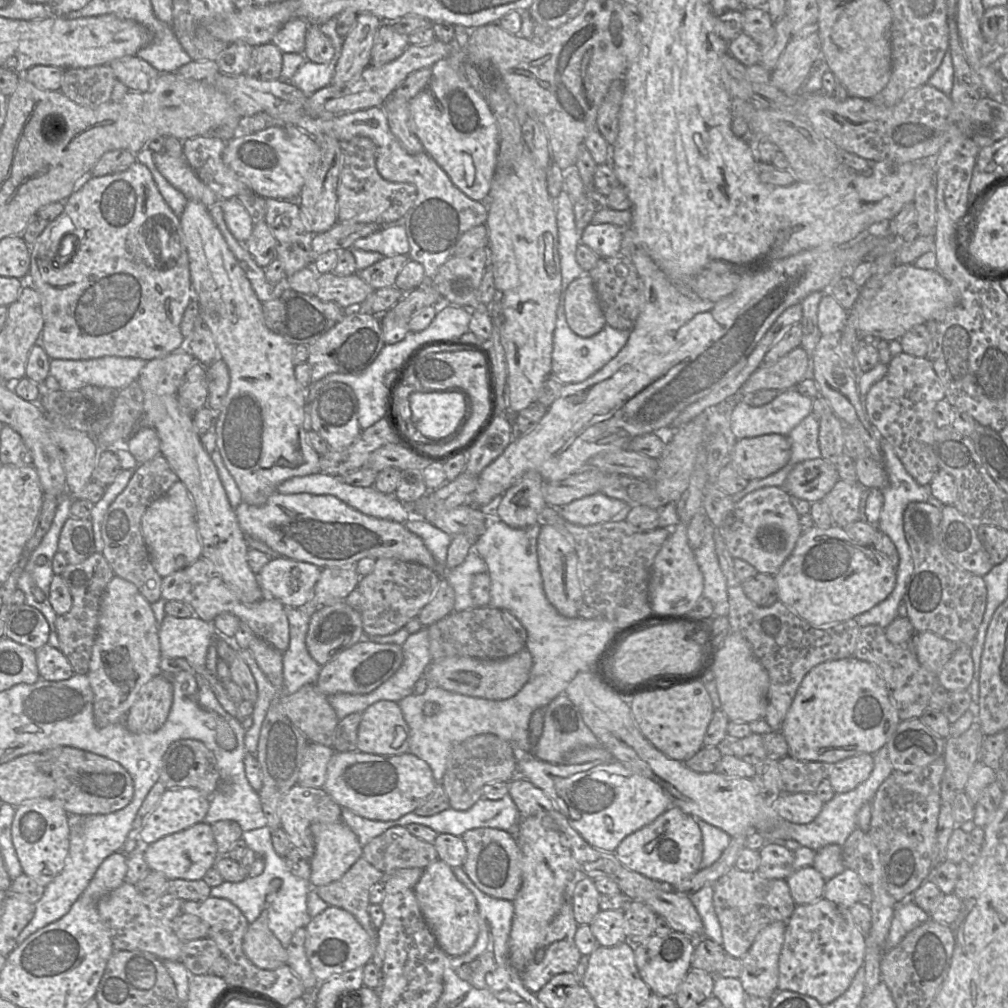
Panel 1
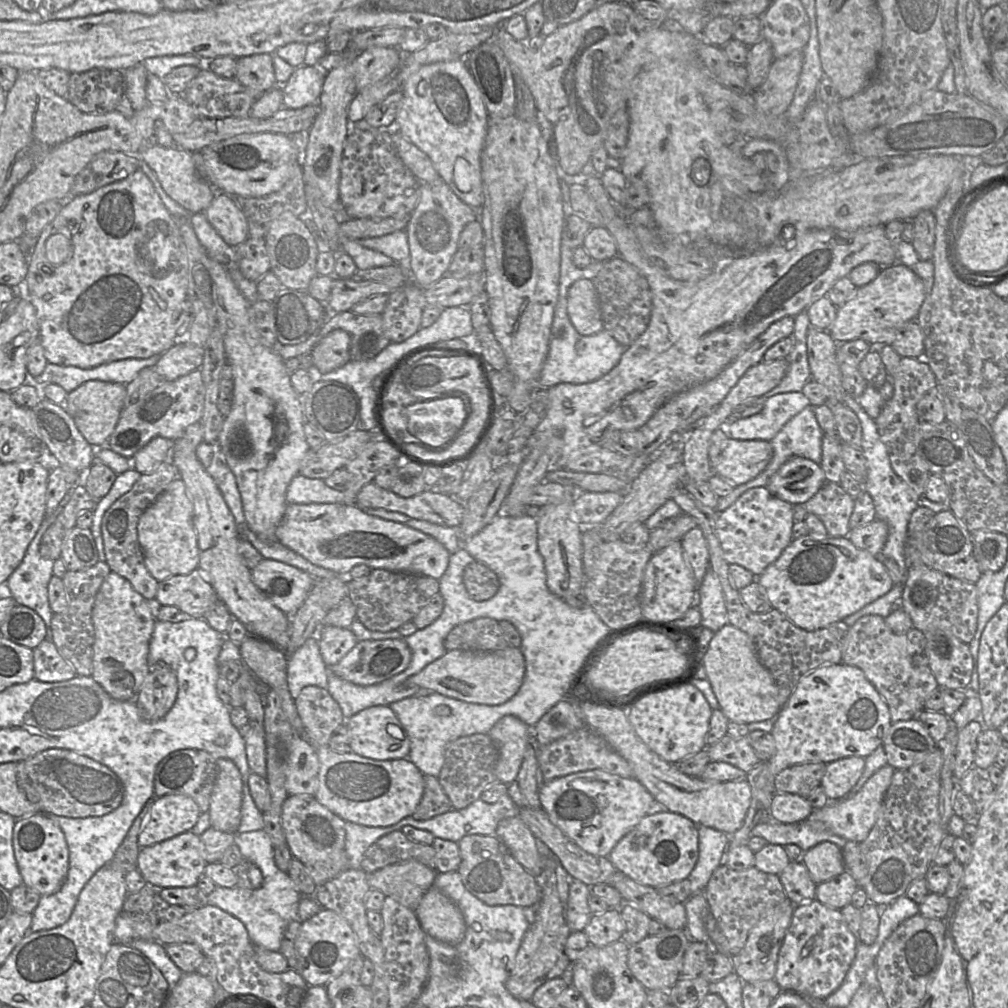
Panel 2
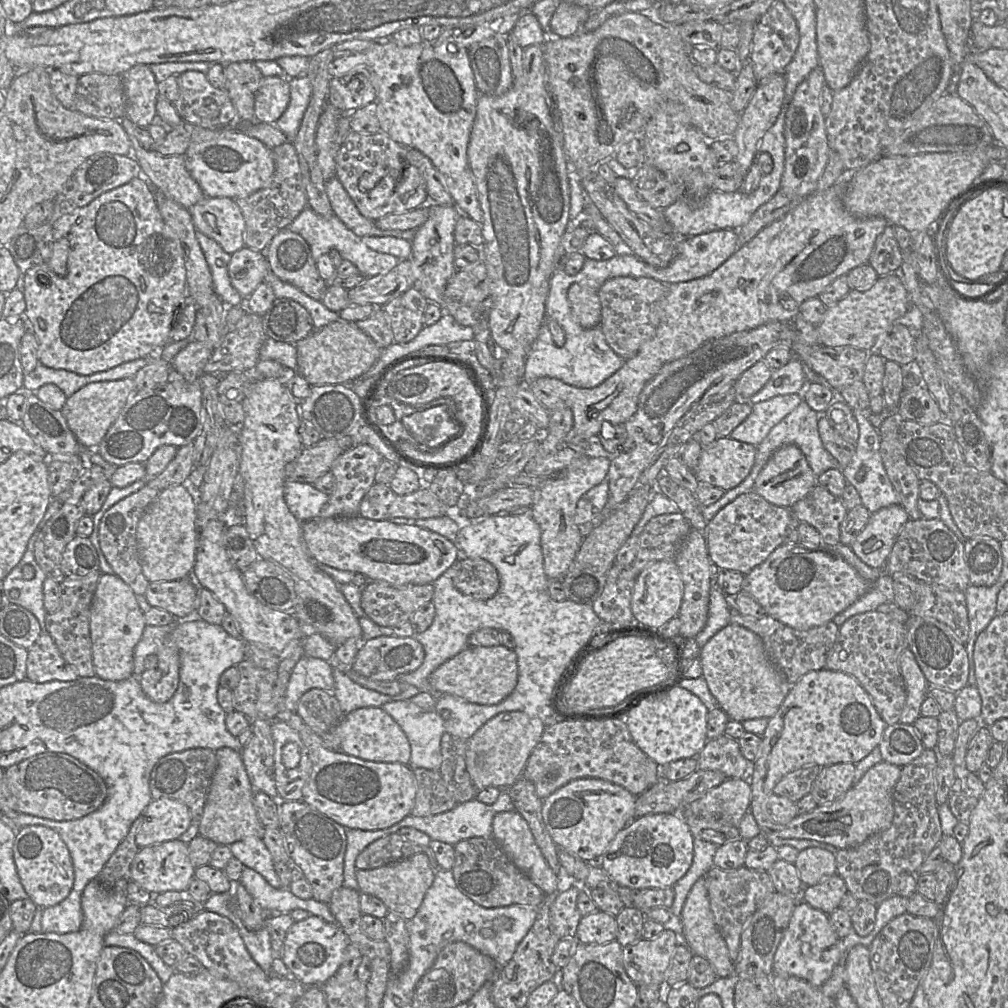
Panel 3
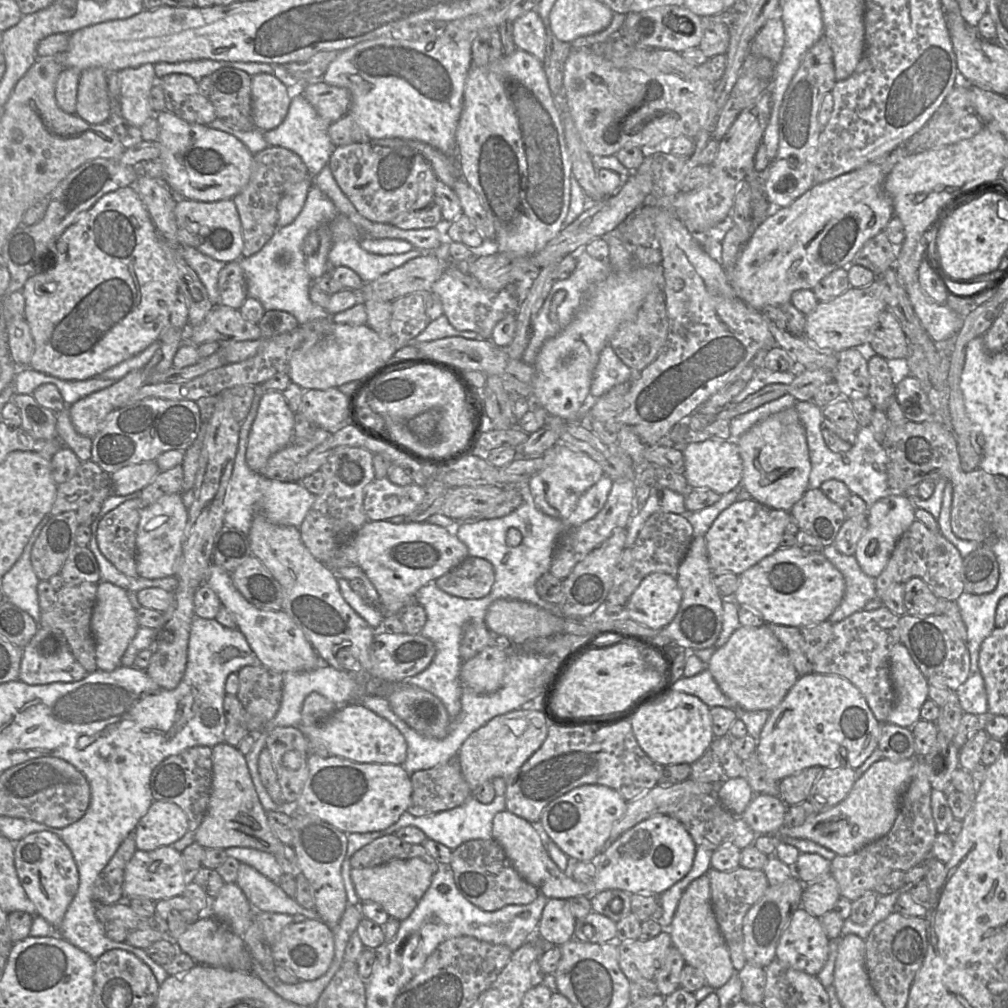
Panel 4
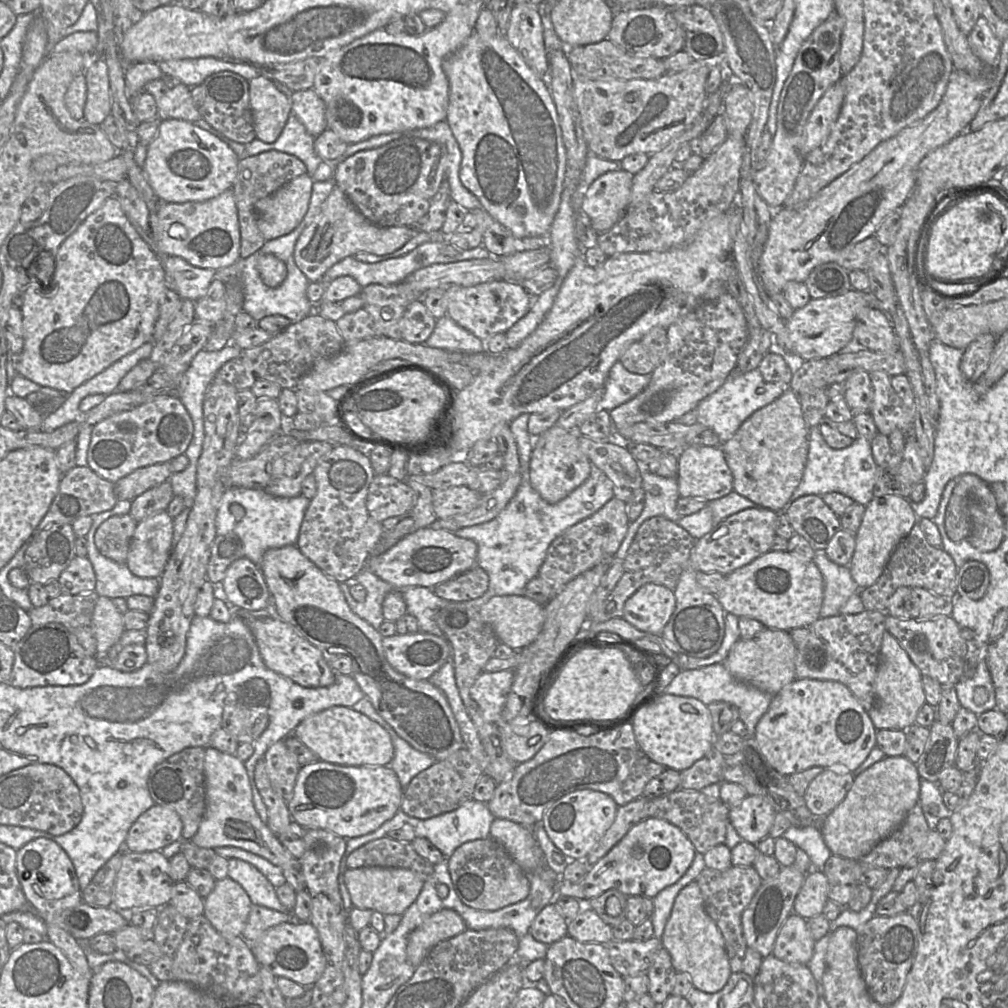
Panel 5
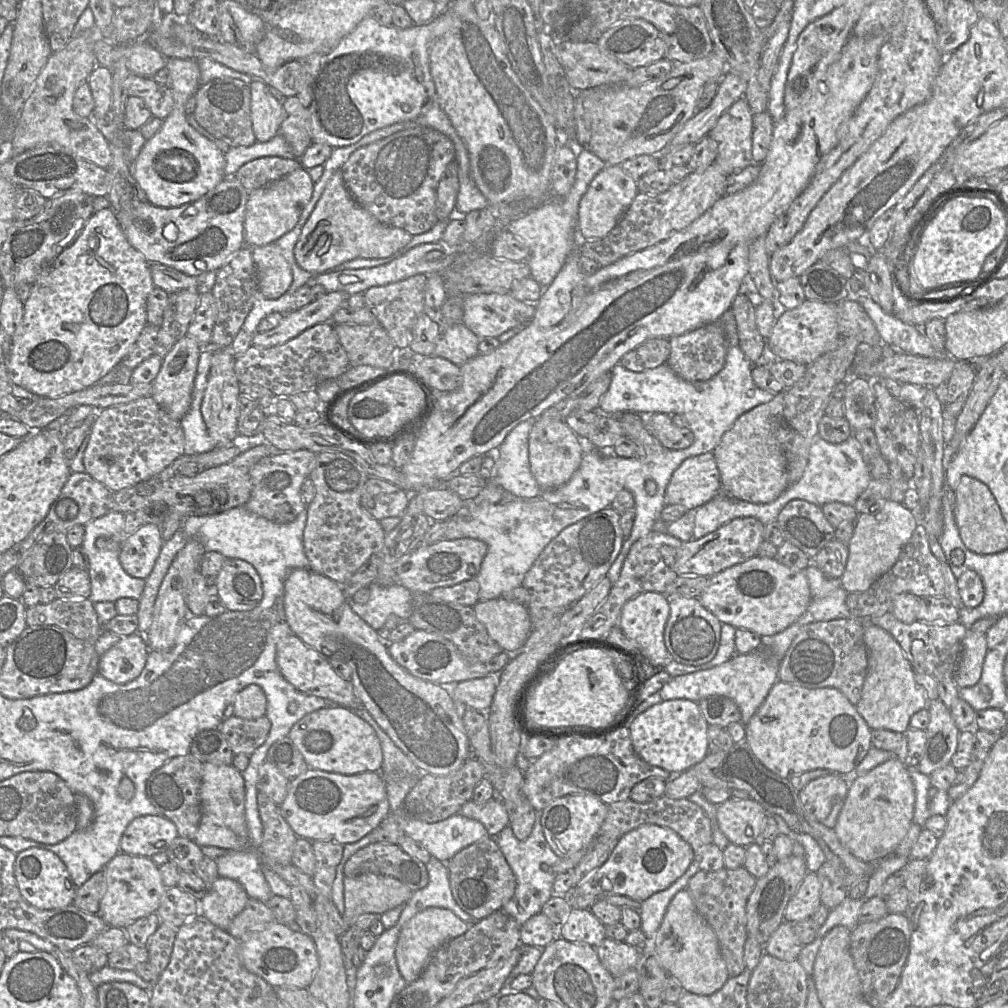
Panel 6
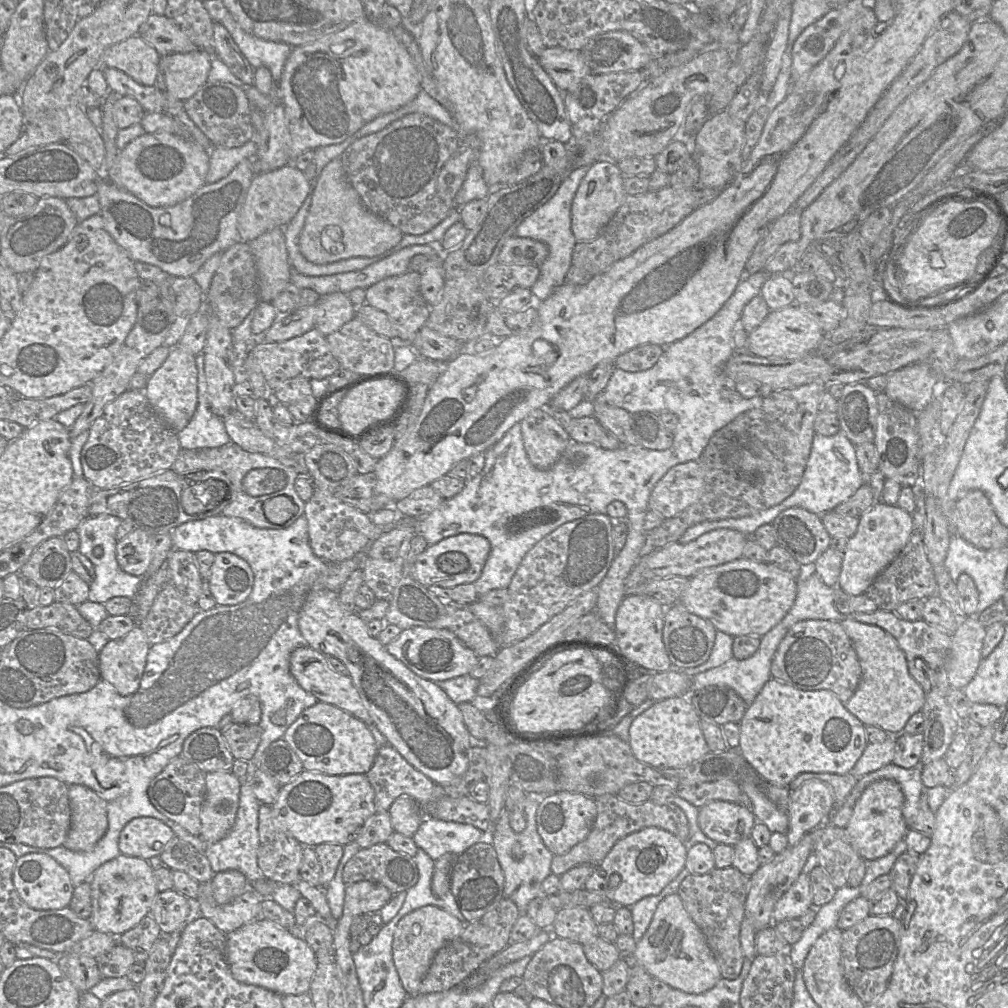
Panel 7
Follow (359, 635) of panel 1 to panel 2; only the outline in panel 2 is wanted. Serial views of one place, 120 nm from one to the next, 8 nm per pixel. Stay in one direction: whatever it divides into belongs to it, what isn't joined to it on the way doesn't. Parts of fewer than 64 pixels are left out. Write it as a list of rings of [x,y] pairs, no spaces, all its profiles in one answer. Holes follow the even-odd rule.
[[[322,625],[317,635],[320,653],[327,667],[337,664],[359,642],[349,628]]]

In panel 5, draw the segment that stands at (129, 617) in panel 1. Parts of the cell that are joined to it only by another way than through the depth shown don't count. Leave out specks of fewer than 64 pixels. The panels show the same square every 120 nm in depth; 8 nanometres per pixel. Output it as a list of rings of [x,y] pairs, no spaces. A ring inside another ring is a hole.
[[[99,596],[93,612],[93,630],[96,638],[96,658],[103,664],[109,649],[125,631],[123,614],[108,597]]]

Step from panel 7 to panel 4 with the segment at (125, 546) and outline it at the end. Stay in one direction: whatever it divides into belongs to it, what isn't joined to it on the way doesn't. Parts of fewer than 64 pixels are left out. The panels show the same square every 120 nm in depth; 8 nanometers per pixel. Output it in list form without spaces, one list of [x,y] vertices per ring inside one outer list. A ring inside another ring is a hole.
[[[182,493],[164,495],[142,510],[136,533],[136,569],[139,576],[158,579],[176,575],[187,522],[188,509],[183,504]]]

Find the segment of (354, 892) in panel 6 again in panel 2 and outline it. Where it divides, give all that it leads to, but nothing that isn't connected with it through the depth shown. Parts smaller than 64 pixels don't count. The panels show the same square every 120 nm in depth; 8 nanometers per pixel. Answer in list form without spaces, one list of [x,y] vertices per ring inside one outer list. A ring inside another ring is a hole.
[[[410,859],[367,873],[370,888],[380,890],[415,911],[422,896],[433,886],[437,871]]]

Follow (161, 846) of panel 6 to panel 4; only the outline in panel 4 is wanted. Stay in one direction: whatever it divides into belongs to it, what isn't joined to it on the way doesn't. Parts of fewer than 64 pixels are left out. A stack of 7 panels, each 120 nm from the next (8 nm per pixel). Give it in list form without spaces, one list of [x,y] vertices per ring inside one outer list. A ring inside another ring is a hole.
[[[154,800],[133,831],[138,850],[170,846],[188,831],[185,812],[175,803]]]

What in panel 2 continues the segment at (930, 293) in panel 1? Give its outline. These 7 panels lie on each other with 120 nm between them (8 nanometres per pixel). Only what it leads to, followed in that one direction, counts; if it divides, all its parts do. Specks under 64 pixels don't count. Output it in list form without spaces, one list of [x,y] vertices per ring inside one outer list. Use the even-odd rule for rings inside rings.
[[[897,261],[882,267],[878,276],[856,292],[837,309],[834,322],[828,332],[839,344],[862,339],[870,344],[892,344],[897,331],[907,322],[917,318],[927,296],[923,280],[913,269]]]

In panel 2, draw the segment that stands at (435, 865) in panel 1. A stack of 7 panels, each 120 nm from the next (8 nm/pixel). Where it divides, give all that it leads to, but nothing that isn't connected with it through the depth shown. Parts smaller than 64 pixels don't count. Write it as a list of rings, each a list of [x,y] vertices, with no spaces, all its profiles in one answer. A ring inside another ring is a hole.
[[[437,887],[425,892],[415,913],[424,932],[436,940],[457,945],[464,939],[467,926],[460,909]]]

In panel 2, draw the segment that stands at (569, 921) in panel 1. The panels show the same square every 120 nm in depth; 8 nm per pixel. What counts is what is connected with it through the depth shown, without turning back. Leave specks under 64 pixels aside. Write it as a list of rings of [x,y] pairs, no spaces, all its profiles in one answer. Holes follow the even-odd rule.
[[[537,839],[537,849],[543,858],[541,874],[542,897],[531,912],[531,924],[518,950],[515,966],[506,981],[506,989],[516,999],[531,1001],[534,992],[549,980],[562,976],[571,961],[565,953],[565,944],[571,934],[566,921],[569,886],[573,879],[563,868],[555,854]]]

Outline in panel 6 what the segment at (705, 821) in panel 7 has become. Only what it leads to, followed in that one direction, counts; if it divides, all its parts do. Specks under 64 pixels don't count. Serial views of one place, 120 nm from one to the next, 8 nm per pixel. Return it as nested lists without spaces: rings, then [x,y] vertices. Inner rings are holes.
[[[729,798],[716,809],[719,829],[730,843],[743,847],[760,842],[767,816],[764,808],[751,798]]]

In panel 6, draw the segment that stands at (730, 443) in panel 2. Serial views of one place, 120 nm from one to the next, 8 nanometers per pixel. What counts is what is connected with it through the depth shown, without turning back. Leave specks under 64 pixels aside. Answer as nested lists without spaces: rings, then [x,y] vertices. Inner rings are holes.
[[[713,452],[685,459],[673,472],[665,491],[666,505],[682,505],[688,511],[696,510],[712,500],[720,491],[720,473]]]

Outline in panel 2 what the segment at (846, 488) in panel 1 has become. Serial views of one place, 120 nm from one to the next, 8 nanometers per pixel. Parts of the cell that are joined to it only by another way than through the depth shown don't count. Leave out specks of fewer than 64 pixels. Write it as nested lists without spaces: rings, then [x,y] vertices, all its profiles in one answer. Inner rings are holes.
[[[826,482],[803,505],[808,513],[816,515],[831,537],[847,537],[849,520],[854,510],[855,498],[843,490],[839,483]]]

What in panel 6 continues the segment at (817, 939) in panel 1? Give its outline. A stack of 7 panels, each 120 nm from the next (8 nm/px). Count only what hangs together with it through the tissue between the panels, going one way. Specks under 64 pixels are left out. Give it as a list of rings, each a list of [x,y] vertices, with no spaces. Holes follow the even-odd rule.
[[[783,921],[763,946],[764,952],[785,961],[798,960],[803,944],[795,935],[791,922]]]

